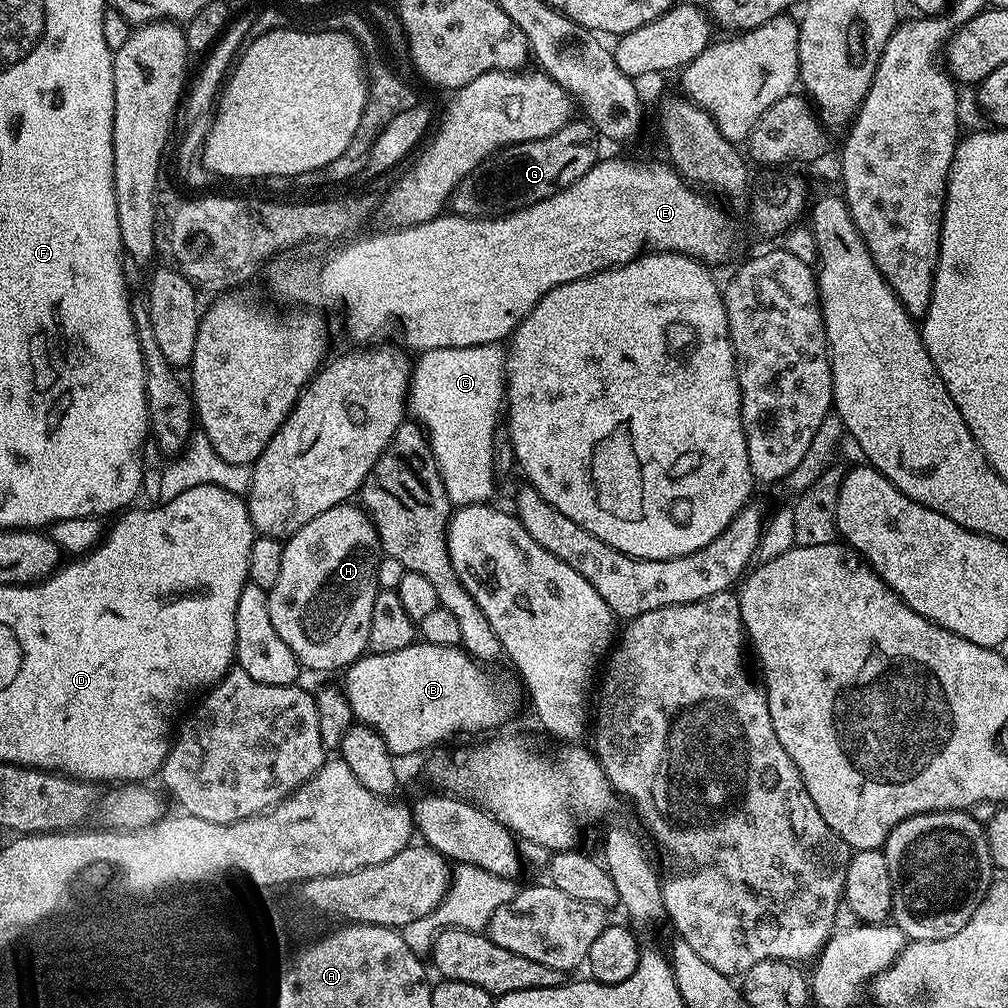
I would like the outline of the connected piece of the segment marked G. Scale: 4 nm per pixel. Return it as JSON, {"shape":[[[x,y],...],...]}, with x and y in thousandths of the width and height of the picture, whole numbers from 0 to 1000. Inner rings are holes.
{"shape":[[[568,118],[558,125],[558,129],[542,137],[508,143],[487,159],[475,163],[448,189],[447,209],[454,214],[499,214],[501,210],[513,210],[515,206],[538,200],[554,192],[554,188],[562,188],[562,185],[573,181],[573,177],[589,166],[593,158],[592,132],[586,123],[574,118]]]}

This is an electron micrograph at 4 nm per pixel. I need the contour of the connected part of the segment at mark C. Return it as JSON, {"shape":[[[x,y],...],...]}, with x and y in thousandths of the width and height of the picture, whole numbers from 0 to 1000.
{"shape":[[[496,341],[436,345],[412,354],[403,405],[425,434],[449,501],[483,500],[489,495],[492,464],[488,461],[488,443],[501,397],[502,349]]]}

